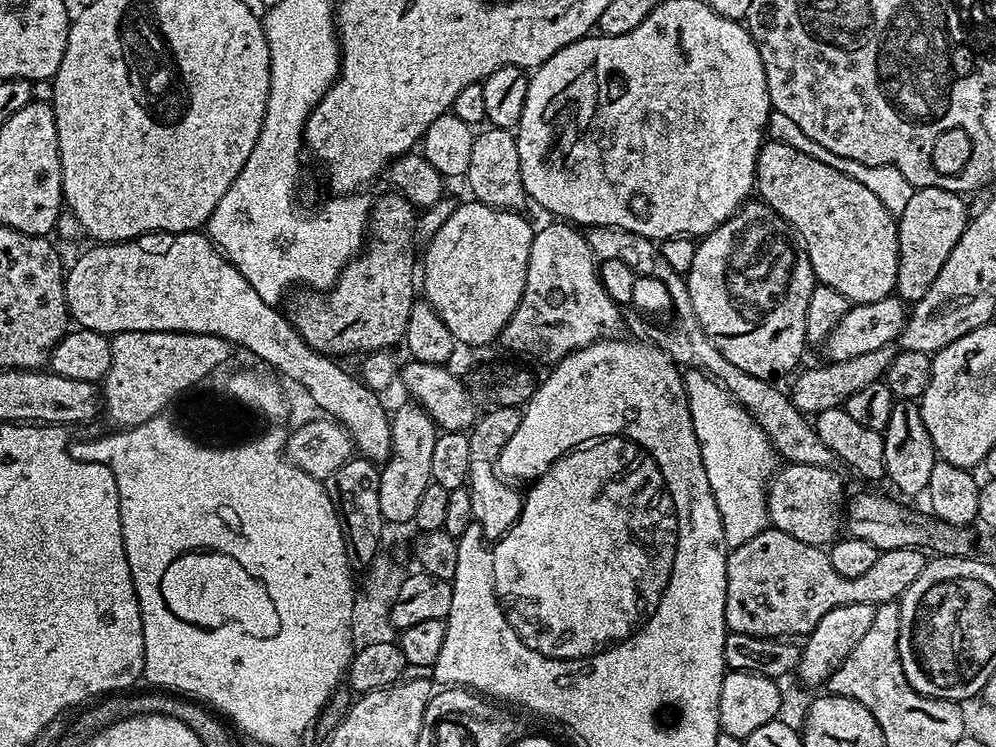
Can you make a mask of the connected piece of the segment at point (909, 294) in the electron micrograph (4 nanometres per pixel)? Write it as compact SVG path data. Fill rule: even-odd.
M917 188L906 202L906 206L899 209L896 233L898 234L898 246L900 257L898 258L898 270L896 271L895 295L905 302L915 302L930 290L930 282L938 278L938 270L946 266L946 258L950 258L950 250L958 246L958 238L962 238L964 228L970 219L970 211L964 205L963 195L948 192L944 188Z

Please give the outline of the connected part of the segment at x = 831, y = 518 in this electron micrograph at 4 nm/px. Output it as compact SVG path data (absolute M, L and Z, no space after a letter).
M785 463L777 467L766 485L768 519L771 527L798 538L798 542L817 546L827 545L828 532L834 531L838 526L841 527L842 505L846 500L844 484L840 481L838 473L836 468L805 464Z

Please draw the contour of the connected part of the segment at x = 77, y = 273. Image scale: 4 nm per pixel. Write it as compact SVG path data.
M197 230L194 232L153 232L147 236L141 236L139 240L129 240L118 244L106 244L103 242L97 243L96 248L85 251L77 260L77 264L67 269L64 278L64 297L68 303L69 317L79 327L88 328L92 332L103 332L105 334L115 334L122 331L160 331L160 332L185 332L190 335L217 335L218 338L226 339L237 349L245 348L248 352L253 352L260 360L265 360L269 369L275 370L281 377L289 376L290 379L296 380L296 384L300 388L305 388L308 391L308 396L321 408L321 413L327 414L331 419L343 425L344 429L352 435L354 448L361 457L365 460L372 461L377 466L383 465L384 461L388 459L392 452L392 422L390 419L389 409L384 409L384 404L379 395L371 392L368 387L364 385L363 380L352 376L343 368L343 363L337 362L331 356L323 356L320 352L314 349L301 338L292 321L288 319L287 315L279 307L267 304L258 296L257 291L251 288L250 282L246 282L246 278L242 278L242 274L229 262L227 256L208 239L203 231Z

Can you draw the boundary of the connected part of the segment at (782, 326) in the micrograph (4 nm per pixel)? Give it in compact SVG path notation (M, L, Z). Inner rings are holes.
M763 202L745 203L730 219L719 224L715 230L709 232L696 244L696 253L694 254L693 264L686 273L686 279L690 290L691 301L694 304L694 311L698 316L698 322L701 323L702 330L709 336L710 342L714 342L714 346L718 346L718 350L731 362L734 366L738 366L738 370L746 370L746 374L754 374L754 378L762 378L763 380L775 381L776 376L784 376L795 373L800 360L800 355L806 347L806 339L804 331L806 330L806 310L810 305L810 296L812 289L817 286L818 281L816 275L812 273L810 266L810 258L804 252L803 247L798 243L797 237L790 231L786 221L781 220L777 216L773 208L768 207Z

